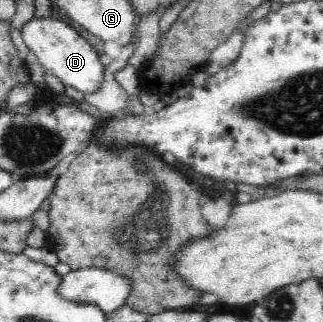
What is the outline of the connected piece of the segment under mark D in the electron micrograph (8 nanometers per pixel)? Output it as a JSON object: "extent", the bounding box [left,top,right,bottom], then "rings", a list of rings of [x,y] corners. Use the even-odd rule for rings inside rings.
{"extent":[21,18,106,95],"rings":[[[31,18],[21,31],[26,46],[37,56],[43,68],[61,79],[63,85],[75,87],[86,95],[99,91],[104,83],[106,66],[101,64],[97,50],[93,48],[68,22],[57,18]]]}

